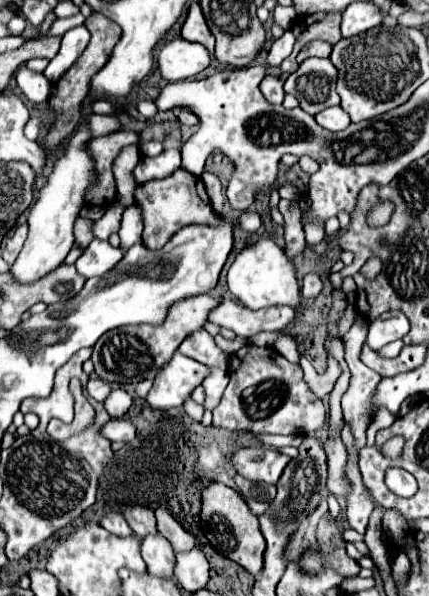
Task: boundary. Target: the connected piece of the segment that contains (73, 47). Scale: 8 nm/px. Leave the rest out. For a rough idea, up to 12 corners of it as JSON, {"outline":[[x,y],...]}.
{"outline":[[84,26],[68,30],[60,52],[50,60],[44,76],[58,80],[76,62],[90,40]]}

